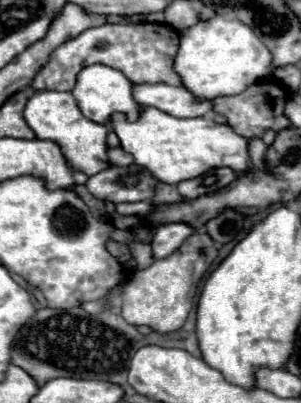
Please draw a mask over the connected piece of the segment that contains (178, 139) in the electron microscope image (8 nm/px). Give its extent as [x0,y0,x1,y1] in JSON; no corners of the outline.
[112,107,250,183]

